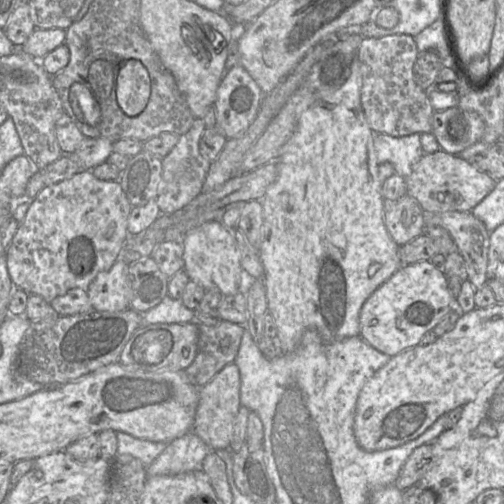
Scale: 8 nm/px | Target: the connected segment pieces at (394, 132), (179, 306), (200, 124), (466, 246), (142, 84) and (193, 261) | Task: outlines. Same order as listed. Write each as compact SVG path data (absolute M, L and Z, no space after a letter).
M394 34L380 38L364 37L357 51L362 74L361 106L365 118L374 133L402 137L414 133L432 132L434 109L428 94L414 80L413 67L419 55L415 38L407 34Z
M166 295L155 307L142 313L142 325L190 323L194 321L194 311L185 307L182 300Z
M194 118L190 129L178 139L173 149L161 159L162 179L155 197L161 213L174 213L190 203L202 189L210 163L199 151L199 141L205 130L204 121Z
M471 211L424 213L425 225L441 226L451 236L465 261L467 280L477 290L489 279L488 249L490 232Z
M129 59L119 68L115 84L116 101L124 114L139 115L146 107L150 95L150 79L143 64Z
M219 220L209 221L190 231L181 241L184 271L189 279L205 291L215 291L223 296L238 293L241 274L240 253L231 236L231 230Z

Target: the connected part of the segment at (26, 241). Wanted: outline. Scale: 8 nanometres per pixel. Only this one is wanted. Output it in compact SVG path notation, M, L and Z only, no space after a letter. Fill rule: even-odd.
M79 171L69 179L65 179L56 184L43 188L32 200L25 218L19 224L10 245L5 250L7 270L14 286L17 289L22 289L28 295L40 296L48 303L50 303L56 297L64 295L73 288L81 288L86 291L98 273L110 269L115 261L118 260L119 252L129 236L127 232L127 221L131 208L132 206L123 193L118 181L99 180L93 175L92 171Z

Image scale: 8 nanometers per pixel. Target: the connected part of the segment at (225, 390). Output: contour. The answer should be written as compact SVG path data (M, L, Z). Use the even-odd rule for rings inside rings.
M232 362L226 365L212 380L200 388L193 432L212 451L228 449L233 435L234 421L240 407L240 374L236 364Z

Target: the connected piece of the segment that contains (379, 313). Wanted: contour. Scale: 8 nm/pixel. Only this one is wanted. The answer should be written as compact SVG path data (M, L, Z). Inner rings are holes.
M430 261L404 265L362 305L360 336L377 350L392 357L407 347L419 344L422 336L455 308L456 299L450 294L447 277L441 270Z

